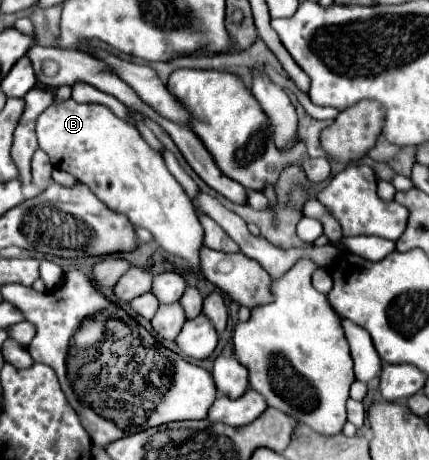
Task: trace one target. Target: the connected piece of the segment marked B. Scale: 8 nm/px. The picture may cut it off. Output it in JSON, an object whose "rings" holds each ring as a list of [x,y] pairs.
{"rings":[[[54,99],[54,103],[38,117],[36,135],[38,135],[40,149],[48,153],[54,167],[74,173],[74,177],[78,177],[84,185],[88,185],[92,193],[96,193],[96,197],[100,197],[110,209],[124,213],[132,225],[148,229],[164,251],[182,257],[192,267],[194,273],[200,271],[198,249],[202,247],[202,225],[198,221],[194,203],[190,201],[182,185],[166,169],[162,155],[144,141],[144,137],[136,127],[116,117],[106,105],[76,103],[74,99],[66,99],[66,101]]]}

